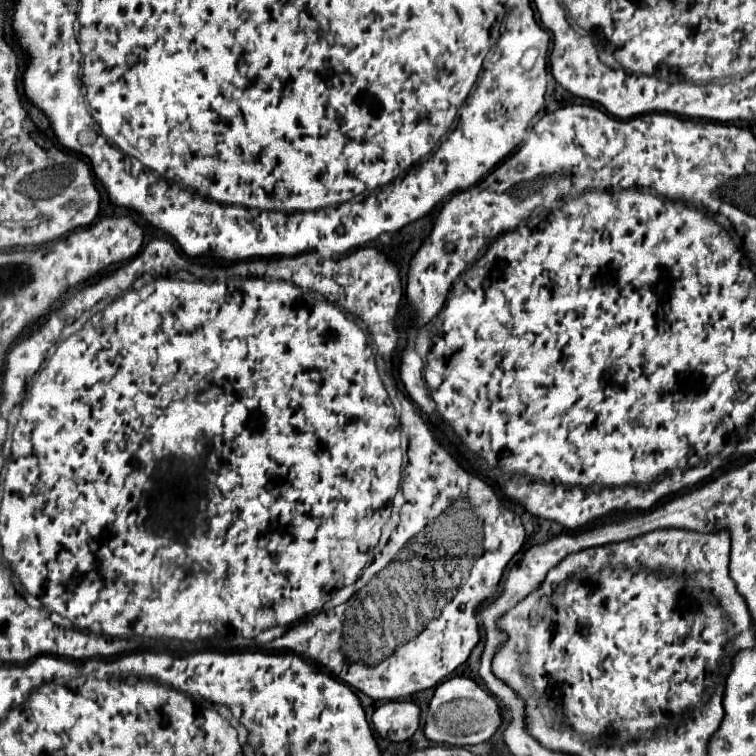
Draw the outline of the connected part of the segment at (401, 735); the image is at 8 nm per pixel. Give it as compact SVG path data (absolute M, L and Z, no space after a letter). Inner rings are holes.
M386 702L372 714L372 724L386 740L408 740L420 726L420 708L414 702Z

